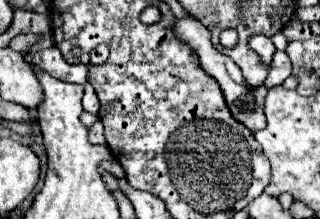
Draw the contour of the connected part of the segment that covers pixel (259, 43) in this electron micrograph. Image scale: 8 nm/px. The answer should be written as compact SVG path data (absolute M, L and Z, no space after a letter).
M252 36L250 38L250 48L260 56L264 66L270 66L272 54L276 52L276 48L274 48L274 44L272 44L272 40L268 36Z

